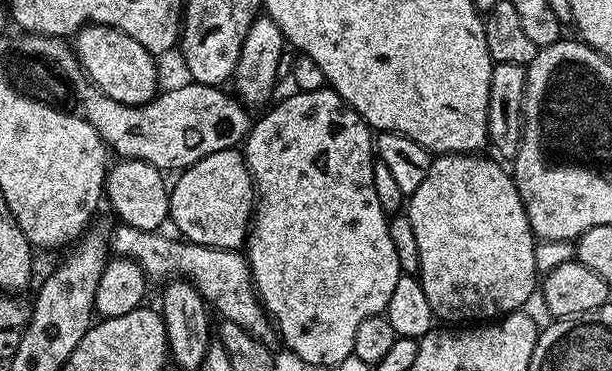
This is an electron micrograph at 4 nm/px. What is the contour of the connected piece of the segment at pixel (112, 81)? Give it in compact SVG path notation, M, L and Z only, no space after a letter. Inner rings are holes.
M85 25L76 33L74 48L85 77L92 84L98 86L110 99L118 99L118 103L126 103L127 105L144 105L156 96L158 92L156 80L160 77L159 71L156 70L157 58L150 51L146 51L146 47L142 47L142 43L138 43L138 39L130 39L130 35L126 35L114 27Z

